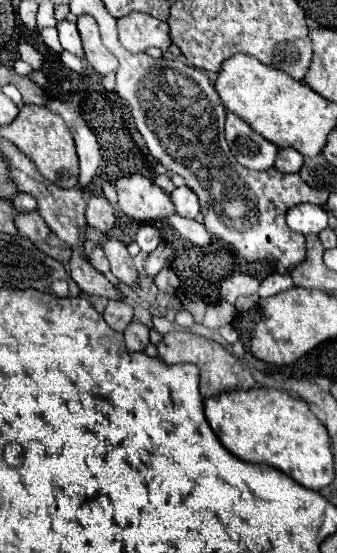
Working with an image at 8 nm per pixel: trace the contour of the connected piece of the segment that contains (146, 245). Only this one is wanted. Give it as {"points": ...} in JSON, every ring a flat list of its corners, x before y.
{"points":[[153,224,142,225,135,236,135,241,142,251,152,251,162,241,160,230]]}

